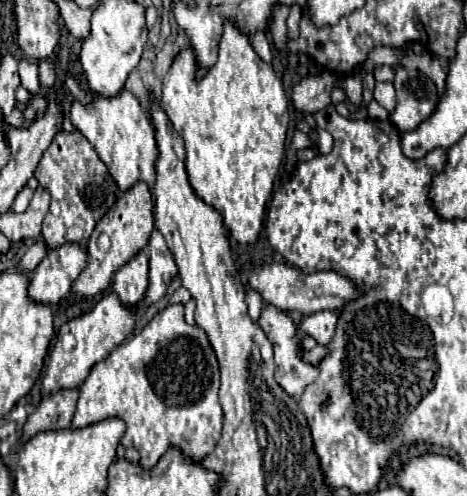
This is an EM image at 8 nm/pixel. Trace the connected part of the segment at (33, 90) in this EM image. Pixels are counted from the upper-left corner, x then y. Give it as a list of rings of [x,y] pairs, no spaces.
[[[25,59],[20,62],[20,80],[22,80],[22,86],[34,96],[40,92],[40,76],[38,76],[38,66],[28,66],[28,62]]]

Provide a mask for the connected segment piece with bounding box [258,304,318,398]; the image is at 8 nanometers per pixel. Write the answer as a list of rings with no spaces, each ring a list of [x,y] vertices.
[[[264,304],[258,324],[262,326],[262,330],[266,332],[268,340],[274,346],[274,364],[276,364],[274,376],[276,376],[276,382],[280,384],[280,388],[284,388],[284,392],[288,392],[294,398],[300,398],[304,386],[308,386],[310,382],[314,382],[314,378],[318,376],[318,368],[312,366],[312,364],[306,364],[306,362],[302,362],[298,358],[300,344],[296,342],[296,324],[292,322],[290,316],[286,316],[282,310],[278,310],[278,308],[270,306],[270,304]]]

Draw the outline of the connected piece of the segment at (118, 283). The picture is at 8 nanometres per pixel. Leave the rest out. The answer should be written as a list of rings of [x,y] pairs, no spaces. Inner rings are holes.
[[[138,252],[122,270],[116,272],[112,290],[120,296],[120,302],[126,308],[136,308],[144,302],[144,292],[148,290],[148,256]]]

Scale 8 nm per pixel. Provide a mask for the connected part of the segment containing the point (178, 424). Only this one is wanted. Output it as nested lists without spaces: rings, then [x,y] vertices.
[[[170,304],[166,310],[158,312],[138,334],[116,346],[108,358],[92,366],[90,376],[80,386],[78,410],[72,416],[72,428],[86,428],[106,418],[124,420],[126,432],[122,436],[122,446],[136,448],[140,452],[138,464],[144,470],[154,468],[170,448],[178,448],[188,460],[200,462],[214,450],[222,432],[218,386],[218,362],[214,362],[214,350],[206,340],[206,334],[198,326],[186,324],[182,304]]]

